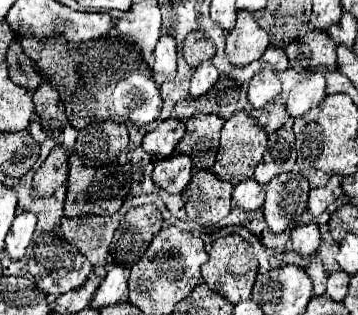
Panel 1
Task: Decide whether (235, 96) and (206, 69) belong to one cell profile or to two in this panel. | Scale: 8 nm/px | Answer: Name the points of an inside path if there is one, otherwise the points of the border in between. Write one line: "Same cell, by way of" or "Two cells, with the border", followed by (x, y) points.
Two cells, with the border (190, 95), (193, 98), (203, 97), (203, 94), (207, 94), (219, 81), (220, 74)

